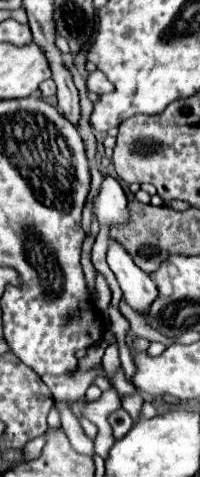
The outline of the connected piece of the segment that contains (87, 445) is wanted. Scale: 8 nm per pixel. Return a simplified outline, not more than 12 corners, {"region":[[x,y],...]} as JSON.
{"region":[[56,401],[60,425],[78,453],[94,457],[94,441],[82,431],[70,403]]}

